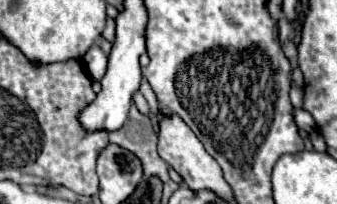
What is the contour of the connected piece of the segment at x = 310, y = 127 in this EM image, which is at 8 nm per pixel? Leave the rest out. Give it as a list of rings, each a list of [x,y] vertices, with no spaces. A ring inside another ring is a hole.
[[[295,108],[293,111],[293,117],[299,129],[303,129],[303,131],[307,131],[307,133],[315,131],[315,121],[313,121],[313,117],[311,117],[305,109]]]

